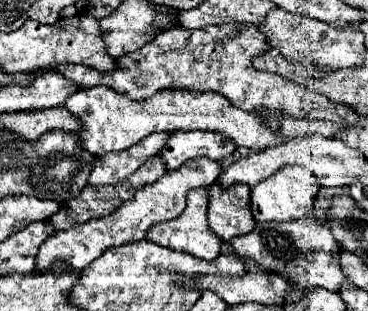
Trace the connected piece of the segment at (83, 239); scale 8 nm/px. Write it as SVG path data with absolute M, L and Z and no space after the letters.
M199 157L199 159L183 163L177 171L165 173L157 183L141 187L135 193L135 197L131 201L125 201L113 215L91 219L87 223L73 225L65 231L57 231L57 233L49 235L49 239L45 239L45 243L41 245L35 269L37 271L49 271L49 267L53 263L59 263L59 261L69 265L69 267L75 267L75 269L85 269L105 249L145 239L149 227L163 223L163 221L177 219L183 213L187 191L197 189L197 187L209 187L213 181L217 181L219 173L221 173L221 163L211 161L207 157Z

